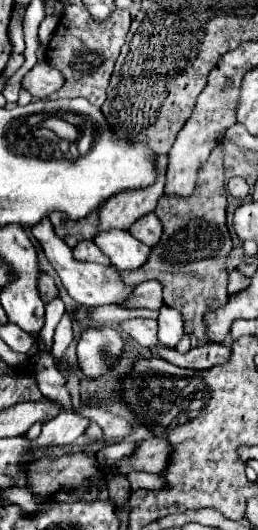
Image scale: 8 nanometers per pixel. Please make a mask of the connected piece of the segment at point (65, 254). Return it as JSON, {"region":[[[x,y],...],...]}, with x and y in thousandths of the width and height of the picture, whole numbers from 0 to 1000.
{"region":[[[167,409],[143,425],[120,428],[128,447],[159,458],[190,496],[205,500],[205,508],[221,511],[221,519],[236,523],[244,542],[260,545],[260,553],[314,575],[453,575],[477,572],[500,557],[508,557],[508,542],[484,542],[484,534],[461,526],[461,519],[415,504],[415,500],[384,500],[384,496],[345,496],[345,492],[298,492],[283,485],[283,470],[267,462],[252,462],[252,455],[236,455],[236,447],[221,447],[190,409]]]}

